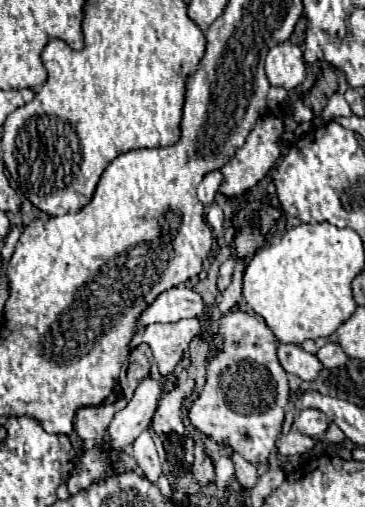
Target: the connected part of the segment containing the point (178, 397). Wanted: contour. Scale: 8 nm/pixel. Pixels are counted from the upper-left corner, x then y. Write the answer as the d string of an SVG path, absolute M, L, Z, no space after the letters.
M186 380L182 384L176 384L174 390L170 390L162 400L152 416L152 430L160 434L169 435L175 433L189 437L189 432L182 422L182 400L192 394L194 380Z

